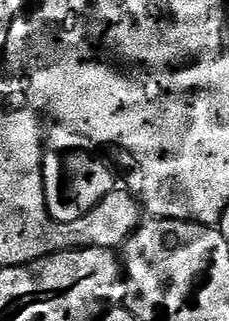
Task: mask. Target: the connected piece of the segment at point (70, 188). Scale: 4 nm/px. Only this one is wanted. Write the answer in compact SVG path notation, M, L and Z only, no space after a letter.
M55 117L47 123L45 137L49 139L49 149L41 151L41 157L45 161L43 179L51 207L51 221L71 221L85 215L93 207L98 211L101 203L113 197L117 183L128 183L125 153L114 141L91 137L90 133L84 133L83 129L62 117Z

